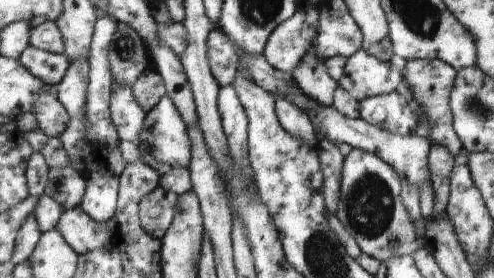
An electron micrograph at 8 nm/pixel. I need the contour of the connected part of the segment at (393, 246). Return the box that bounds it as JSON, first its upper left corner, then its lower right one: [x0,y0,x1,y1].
[336,148,417,262]

